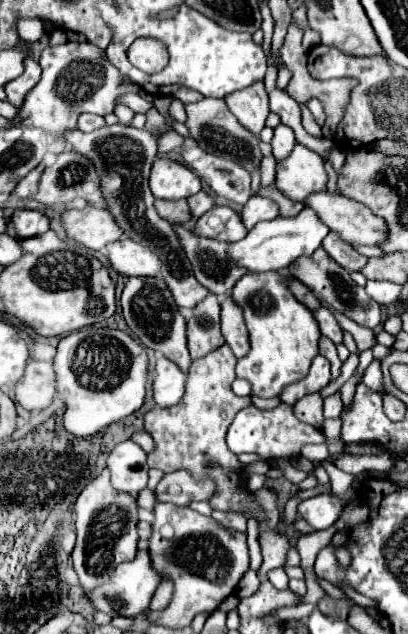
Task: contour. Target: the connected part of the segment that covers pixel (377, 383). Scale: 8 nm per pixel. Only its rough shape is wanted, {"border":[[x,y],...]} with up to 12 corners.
{"border":[[373,360],[365,370],[363,384],[383,392],[383,378],[377,368],[379,360]]}

